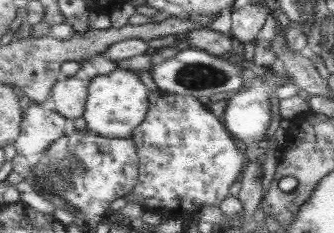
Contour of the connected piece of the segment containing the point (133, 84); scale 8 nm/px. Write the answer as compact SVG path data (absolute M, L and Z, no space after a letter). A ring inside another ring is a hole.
M116 67L110 74L97 76L89 81L89 97L82 115L89 132L108 138L131 138L149 113L148 91L132 70Z

